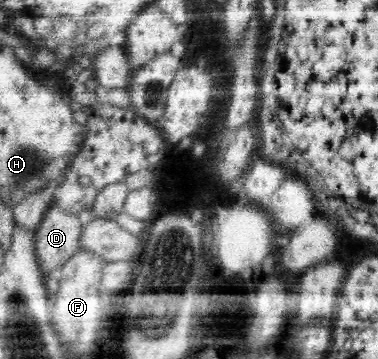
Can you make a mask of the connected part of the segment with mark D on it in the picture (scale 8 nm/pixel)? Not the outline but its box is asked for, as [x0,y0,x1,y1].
[35,204,83,274]

